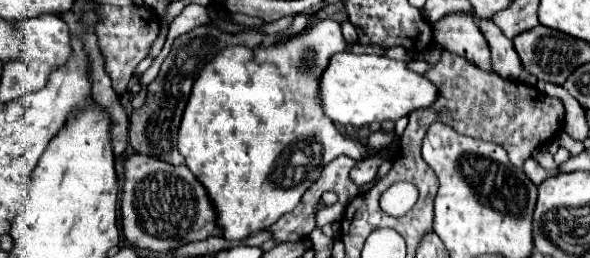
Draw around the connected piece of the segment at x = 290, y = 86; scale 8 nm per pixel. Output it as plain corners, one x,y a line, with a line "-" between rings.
324,19
286,43
258,49
228,47
198,75
182,117
178,149
186,159
186,167
206,187
216,211
216,223
226,241
244,241
248,233
264,231
284,213
290,213
302,195
320,179
322,169
338,155
350,155
357,162
368,157
368,147
340,135
336,125
324,119
314,99
318,73
324,71
330,55
344,49
346,39
340,25

